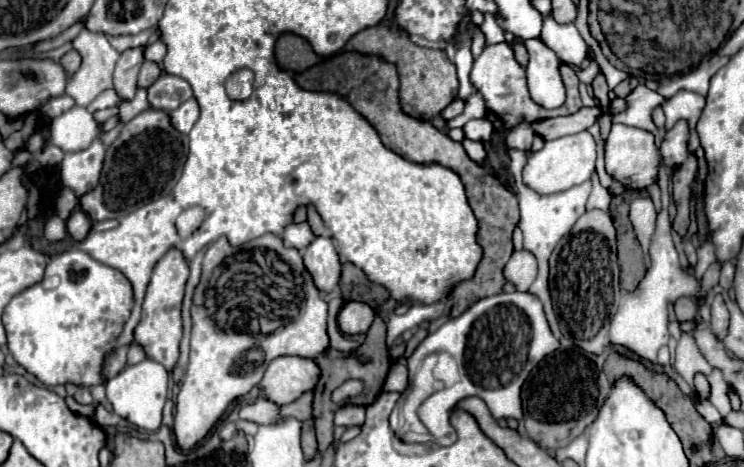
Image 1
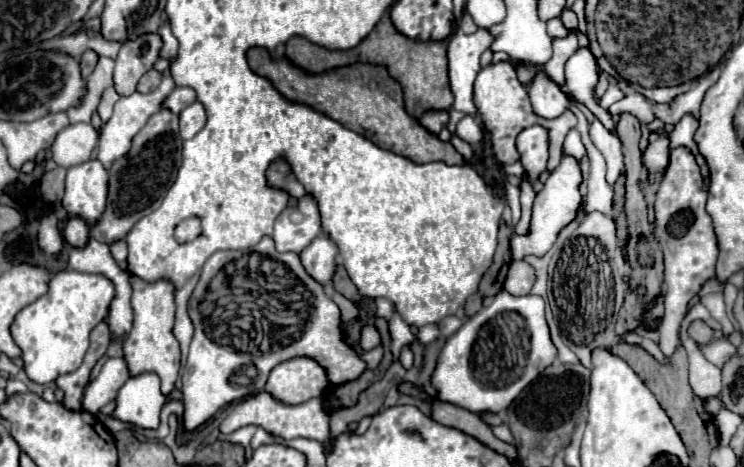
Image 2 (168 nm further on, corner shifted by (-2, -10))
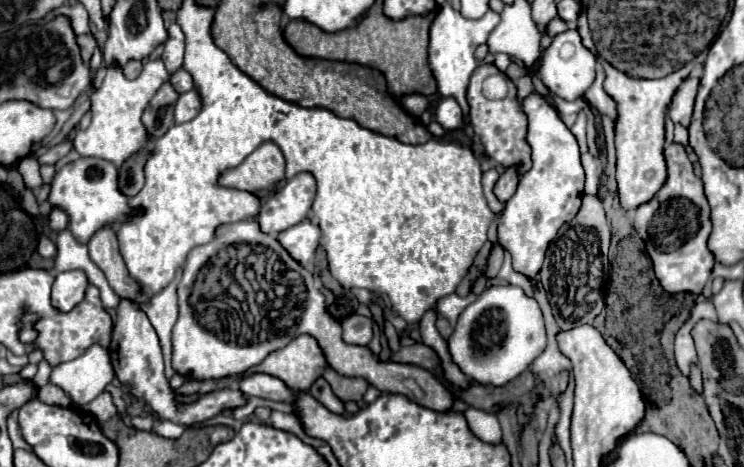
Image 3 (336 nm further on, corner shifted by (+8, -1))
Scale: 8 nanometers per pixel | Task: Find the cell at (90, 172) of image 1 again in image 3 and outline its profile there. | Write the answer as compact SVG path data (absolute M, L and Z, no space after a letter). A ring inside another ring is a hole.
M78 158L58 170L52 180L52 192L48 196L48 202L68 214L68 230L72 230L72 236L84 244L88 244L92 234L96 234L100 228L114 226L122 222L124 216L140 212L132 210L128 198L120 194L118 168L102 158Z

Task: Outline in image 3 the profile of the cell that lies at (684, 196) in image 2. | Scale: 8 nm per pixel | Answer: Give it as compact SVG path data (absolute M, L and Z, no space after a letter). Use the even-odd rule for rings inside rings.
M668 144L664 148L664 156L668 164L668 180L650 202L636 208L634 230L644 240L654 274L666 292L702 294L702 288L706 286L714 268L714 256L706 246L712 232L710 206L702 180L696 178L684 146Z

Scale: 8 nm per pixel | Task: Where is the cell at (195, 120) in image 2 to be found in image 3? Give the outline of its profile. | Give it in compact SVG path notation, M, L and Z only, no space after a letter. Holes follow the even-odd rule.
M196 90L180 94L180 98L176 102L176 110L174 110L176 122L182 124L182 122L192 120L200 112L200 106L202 106L202 100L200 100L200 96L198 96Z

